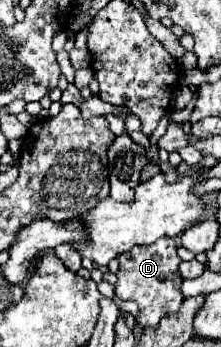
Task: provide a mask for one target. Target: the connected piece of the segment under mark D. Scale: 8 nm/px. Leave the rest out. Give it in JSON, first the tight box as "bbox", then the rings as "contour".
{"bbox":[114,236,184,328],"contour":[[[162,236],[150,246],[138,246],[130,252],[124,252],[118,256],[120,268],[118,268],[118,282],[114,284],[116,296],[120,300],[132,300],[138,304],[138,316],[136,326],[140,328],[154,328],[154,324],[160,322],[170,312],[178,312],[184,296],[180,292],[182,278],[178,272],[178,264],[182,262],[176,254],[176,242],[170,236]]]}

